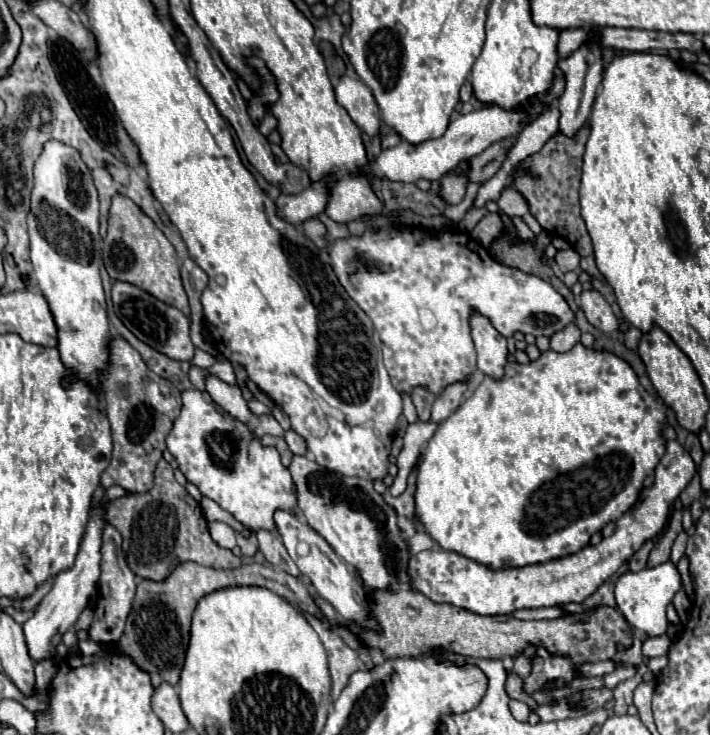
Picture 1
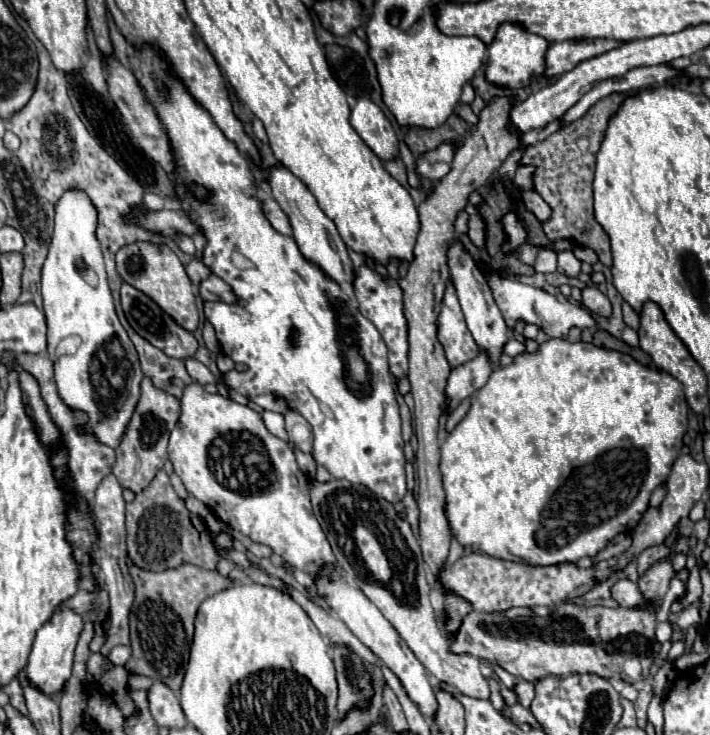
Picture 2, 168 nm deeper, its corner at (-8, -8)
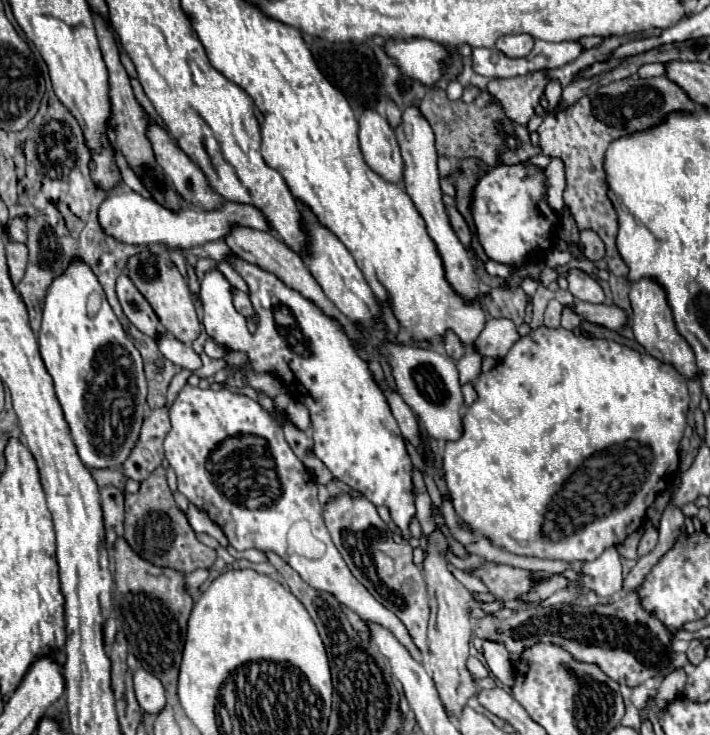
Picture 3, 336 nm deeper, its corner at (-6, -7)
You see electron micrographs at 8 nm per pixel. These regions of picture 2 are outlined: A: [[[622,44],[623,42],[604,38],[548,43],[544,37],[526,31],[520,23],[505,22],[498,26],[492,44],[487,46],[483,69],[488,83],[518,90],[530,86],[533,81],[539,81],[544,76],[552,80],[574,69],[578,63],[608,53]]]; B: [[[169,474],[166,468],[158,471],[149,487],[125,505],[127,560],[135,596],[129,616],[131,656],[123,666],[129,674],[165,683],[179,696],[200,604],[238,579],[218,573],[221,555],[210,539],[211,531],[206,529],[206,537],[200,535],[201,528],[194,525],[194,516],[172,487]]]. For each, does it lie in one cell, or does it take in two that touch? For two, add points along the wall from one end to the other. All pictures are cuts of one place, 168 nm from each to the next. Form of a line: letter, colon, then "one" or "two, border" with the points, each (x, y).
A: two, border (551, 43), (544, 55), (545, 75)
B: two, border (130, 564), (132, 563), (144, 570), (161, 571), (187, 562), (203, 568), (216, 570)

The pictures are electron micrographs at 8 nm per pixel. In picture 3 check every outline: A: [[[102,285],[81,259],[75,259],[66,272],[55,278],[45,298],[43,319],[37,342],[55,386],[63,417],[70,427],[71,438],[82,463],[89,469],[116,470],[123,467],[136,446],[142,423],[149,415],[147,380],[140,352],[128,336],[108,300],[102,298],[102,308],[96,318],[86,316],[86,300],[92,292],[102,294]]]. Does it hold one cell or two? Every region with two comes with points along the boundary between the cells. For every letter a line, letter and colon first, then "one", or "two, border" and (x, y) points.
A: one

